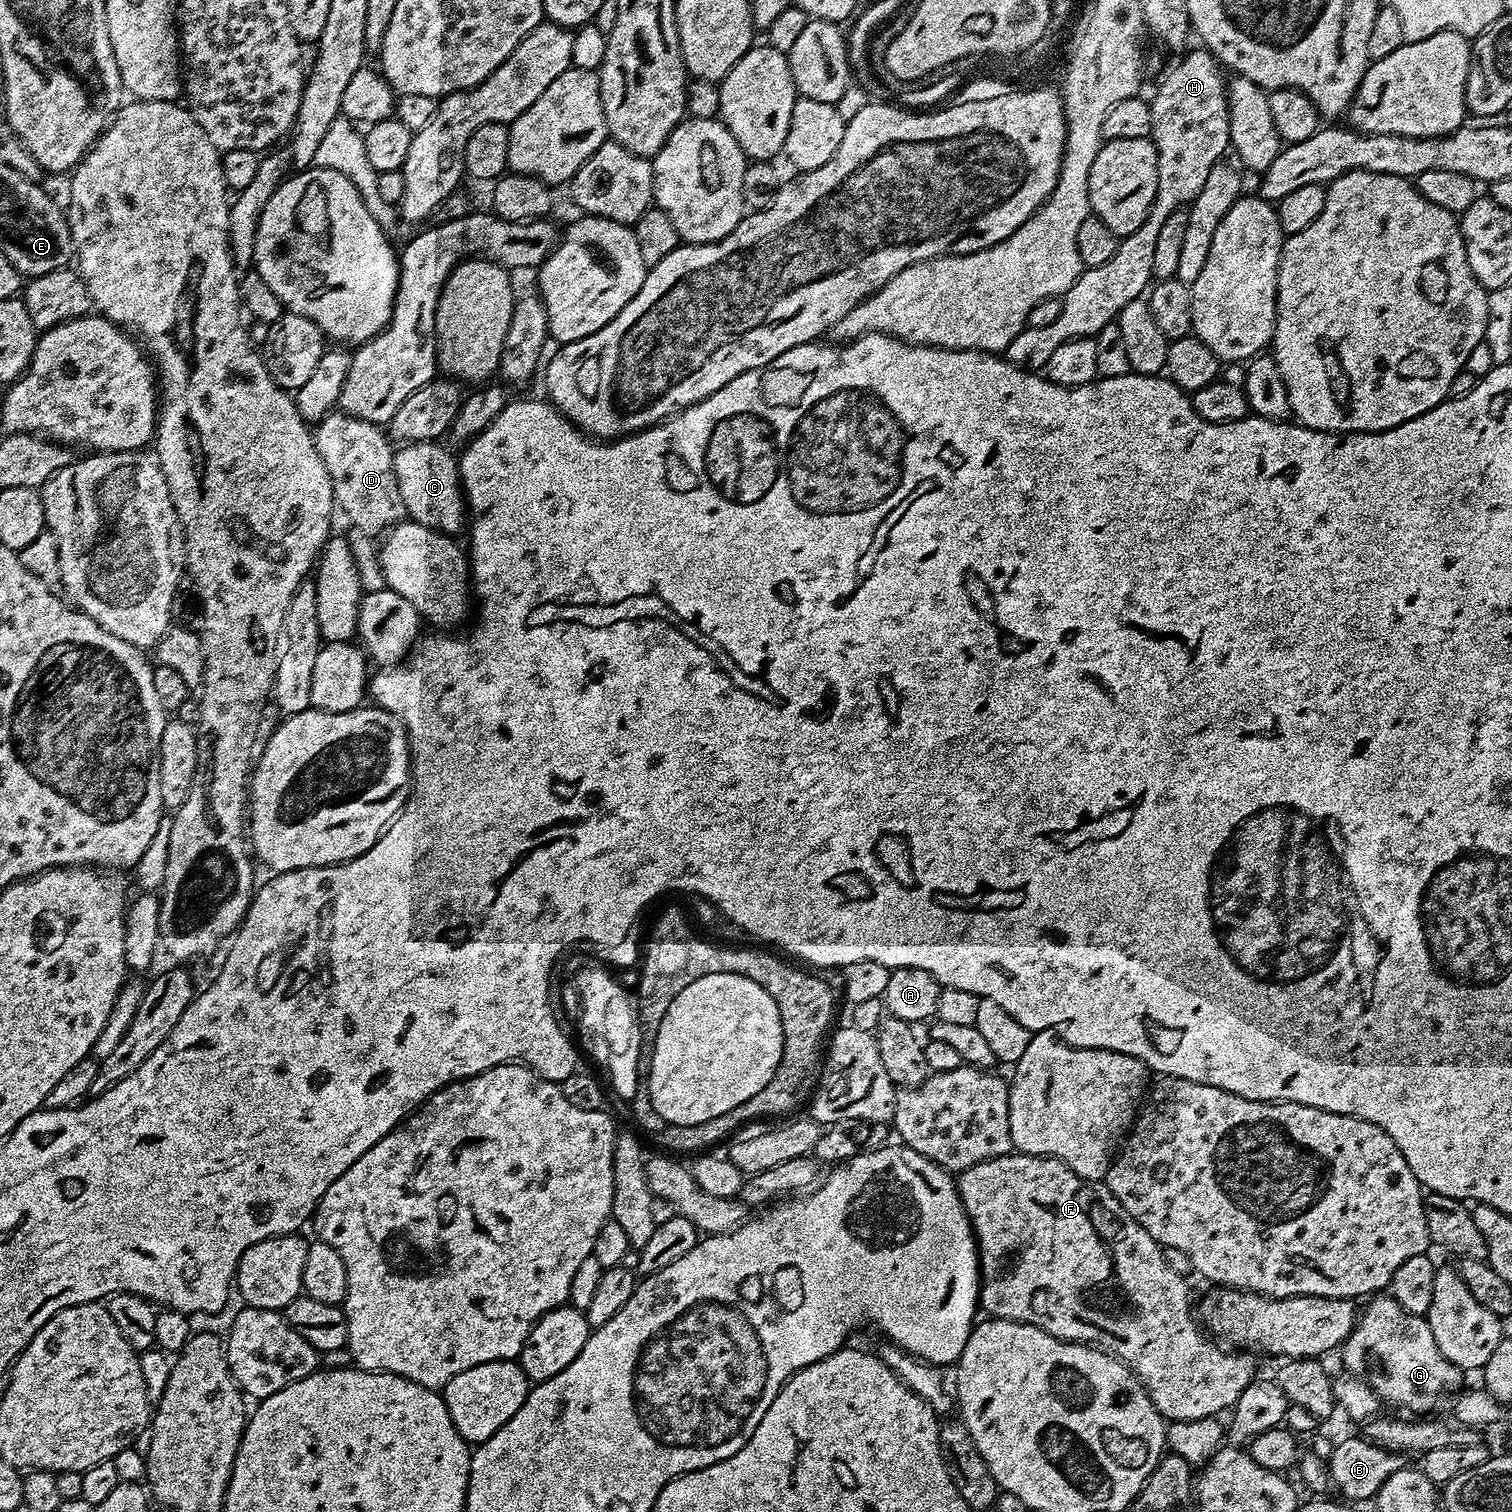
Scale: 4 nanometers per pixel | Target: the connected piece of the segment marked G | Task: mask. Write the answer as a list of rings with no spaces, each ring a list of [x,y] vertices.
[[[1388,1294],[1377,1295],[1367,1304],[1368,1309],[1359,1313],[1354,1330],[1344,1339],[1342,1353],[1348,1367],[1345,1369],[1365,1380],[1381,1401],[1389,1400],[1400,1408],[1409,1408],[1412,1414],[1431,1413],[1428,1411],[1443,1396],[1451,1397],[1461,1387],[1465,1373],[1438,1350],[1438,1342],[1434,1342],[1425,1317],[1402,1310],[1398,1301]]]

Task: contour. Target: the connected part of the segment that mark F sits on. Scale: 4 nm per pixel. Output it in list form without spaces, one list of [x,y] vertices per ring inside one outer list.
[[[1009,1154],[986,1162],[978,1162],[959,1173],[956,1189],[960,1191],[960,1200],[964,1203],[968,1221],[972,1223],[972,1230],[976,1234],[976,1246],[980,1253],[978,1304],[983,1311],[984,1308],[988,1311],[989,1317],[1038,1326],[1038,1330],[1046,1330],[1046,1334],[1059,1340],[1071,1340],[1103,1348],[1105,1352],[1109,1352],[1111,1356],[1115,1356],[1125,1364],[1144,1387],[1144,1391],[1148,1393],[1160,1415],[1168,1422],[1219,1417],[1222,1412],[1227,1413],[1232,1405],[1238,1402],[1242,1390],[1246,1390],[1248,1383],[1257,1379],[1256,1364],[1248,1357],[1251,1355],[1247,1351],[1229,1350],[1221,1346],[1205,1331],[1201,1321],[1197,1317],[1197,1321],[1192,1317],[1192,1292],[1188,1289],[1187,1282],[1168,1265],[1168,1260],[1164,1257],[1165,1249],[1124,1209],[1122,1202],[1114,1198],[1107,1183],[1086,1181],[1077,1172],[1071,1172],[1061,1160],[1027,1154]]]

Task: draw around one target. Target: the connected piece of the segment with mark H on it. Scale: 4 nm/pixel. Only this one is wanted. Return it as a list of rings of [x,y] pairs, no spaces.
[[[1196,46],[1193,52],[1187,52],[1150,96],[1150,139],[1158,154],[1158,190],[1150,214],[1146,214],[1146,222],[1142,222],[1134,234],[1121,239],[1118,250],[1114,250],[1114,258],[1110,258],[1106,266],[1081,271],[1074,286],[1064,292],[1062,314],[1058,314],[1050,326],[1025,326],[1014,337],[1006,349],[1006,359],[1016,368],[1042,370],[1062,342],[1083,336],[1095,338],[1098,330],[1113,323],[1129,302],[1141,299],[1149,291],[1162,226],[1174,210],[1191,205],[1192,200],[1198,198],[1202,186],[1206,186],[1206,178],[1210,178],[1210,170],[1225,159],[1224,151],[1229,151],[1232,143],[1225,73],[1220,61],[1207,48]]]

